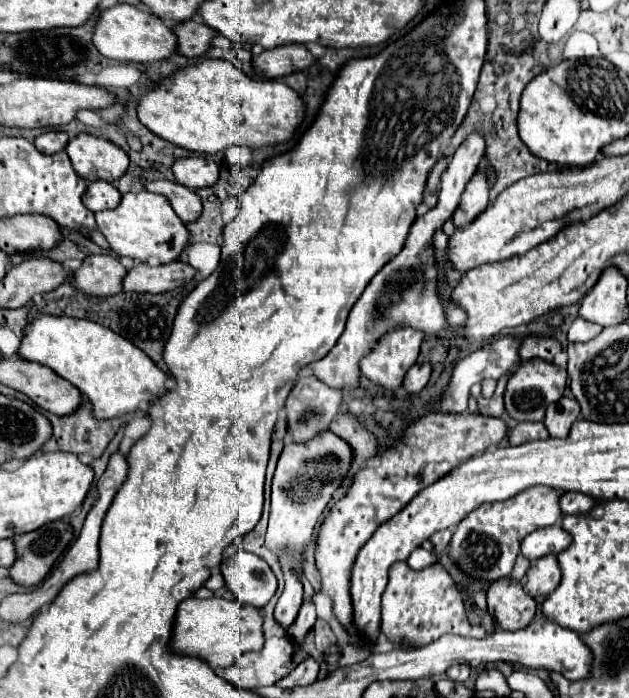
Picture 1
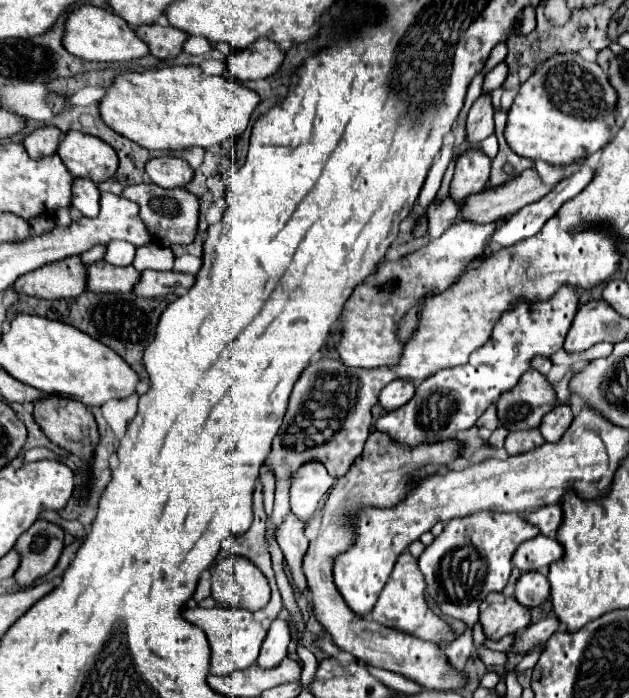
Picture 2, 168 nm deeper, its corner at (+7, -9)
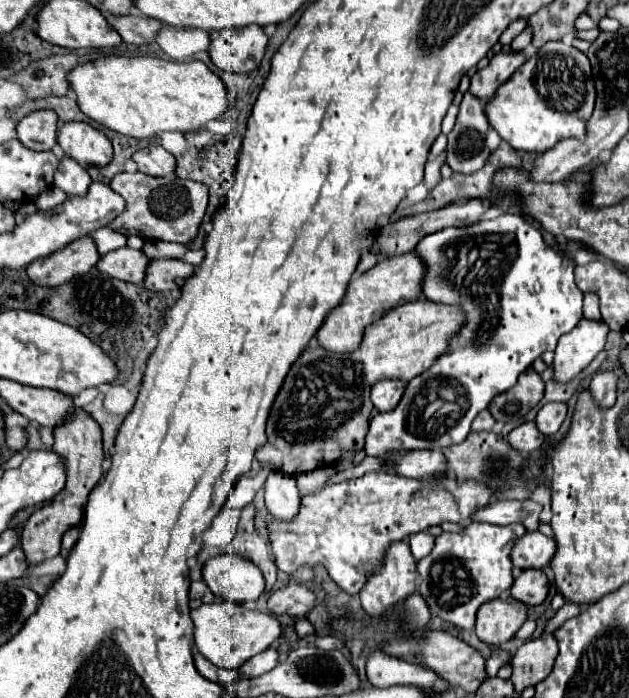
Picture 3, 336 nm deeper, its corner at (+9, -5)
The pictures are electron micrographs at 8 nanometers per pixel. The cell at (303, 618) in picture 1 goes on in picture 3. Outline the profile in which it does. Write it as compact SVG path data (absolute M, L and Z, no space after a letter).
M270 472L266 486L266 508L280 520L292 520L300 506L300 494L294 476L282 476L282 472Z

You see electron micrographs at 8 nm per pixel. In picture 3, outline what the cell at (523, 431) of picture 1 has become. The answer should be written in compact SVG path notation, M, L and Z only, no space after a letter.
M524 422L520 424L518 428L514 428L510 434L508 434L508 442L518 450L518 452L524 452L524 454L532 454L536 450L542 448L546 436L540 434L540 430L536 428L534 422Z

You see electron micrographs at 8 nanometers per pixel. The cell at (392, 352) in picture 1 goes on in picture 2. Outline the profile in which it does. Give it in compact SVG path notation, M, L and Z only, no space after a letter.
M458 220L428 246L406 254L400 262L382 264L376 270L378 284L396 278L400 286L396 286L392 292L382 292L376 286L360 284L354 290L354 294L346 302L346 312L334 328L334 332L342 334L336 346L342 362L354 368L382 368L396 364L396 360L400 360L404 344L408 342L408 336L416 332L416 320L422 300L436 296L456 284L456 280L484 256L486 244L492 238L494 230L496 224L472 224L470 220Z

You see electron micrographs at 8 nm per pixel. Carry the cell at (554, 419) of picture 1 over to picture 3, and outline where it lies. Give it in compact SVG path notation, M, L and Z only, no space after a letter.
M550 402L550 404L542 406L536 414L538 430L546 436L554 436L560 430L564 418L566 418L566 410L568 408L566 408L564 402Z

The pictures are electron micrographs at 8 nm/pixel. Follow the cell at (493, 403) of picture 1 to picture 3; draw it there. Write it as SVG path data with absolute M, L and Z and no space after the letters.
M482 410L482 412L476 416L472 430L474 430L474 432L484 432L484 430L492 430L492 426L494 426L492 414L490 414L488 410Z

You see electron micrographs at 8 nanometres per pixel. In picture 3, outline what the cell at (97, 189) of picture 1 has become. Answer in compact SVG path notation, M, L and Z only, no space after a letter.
M64 156L58 162L58 172L54 172L54 184L68 196L84 196L86 188L92 184L92 178L88 176L84 166Z

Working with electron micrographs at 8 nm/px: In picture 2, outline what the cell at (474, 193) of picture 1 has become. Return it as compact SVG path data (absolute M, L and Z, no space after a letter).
M468 150L458 158L450 186L450 196L456 206L464 204L468 196L474 196L476 192L482 192L486 188L490 178L490 162L492 160L480 150Z

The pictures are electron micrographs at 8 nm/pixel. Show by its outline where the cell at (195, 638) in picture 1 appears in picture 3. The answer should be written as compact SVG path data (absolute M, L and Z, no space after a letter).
M222 602L222 604L202 604L190 612L194 622L194 644L204 658L212 664L238 670L246 660L270 648L282 634L280 620L272 614L258 612L255 602Z

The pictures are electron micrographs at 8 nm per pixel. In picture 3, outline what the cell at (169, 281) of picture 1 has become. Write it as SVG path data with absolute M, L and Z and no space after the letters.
M160 258L160 260L150 262L144 286L152 292L176 290L192 274L194 274L192 264L188 264L184 260L176 260L176 258Z

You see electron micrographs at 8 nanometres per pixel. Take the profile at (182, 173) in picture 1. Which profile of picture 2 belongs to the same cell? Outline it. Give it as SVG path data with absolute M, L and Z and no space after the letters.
M154 158L146 164L152 182L164 188L184 188L194 178L192 166L182 158Z

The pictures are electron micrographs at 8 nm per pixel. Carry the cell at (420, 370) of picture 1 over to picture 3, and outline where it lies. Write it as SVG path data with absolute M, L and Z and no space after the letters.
M380 380L378 384L372 386L372 404L378 412L388 412L394 410L404 394L406 384L402 380Z

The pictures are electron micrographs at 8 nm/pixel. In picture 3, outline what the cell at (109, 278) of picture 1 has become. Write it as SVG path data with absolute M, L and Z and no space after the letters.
M124 246L120 250L114 250L114 252L108 252L106 256L102 256L96 266L100 272L104 272L112 278L132 282L132 284L142 284L146 278L148 264L150 264L150 260L146 258L144 252Z

